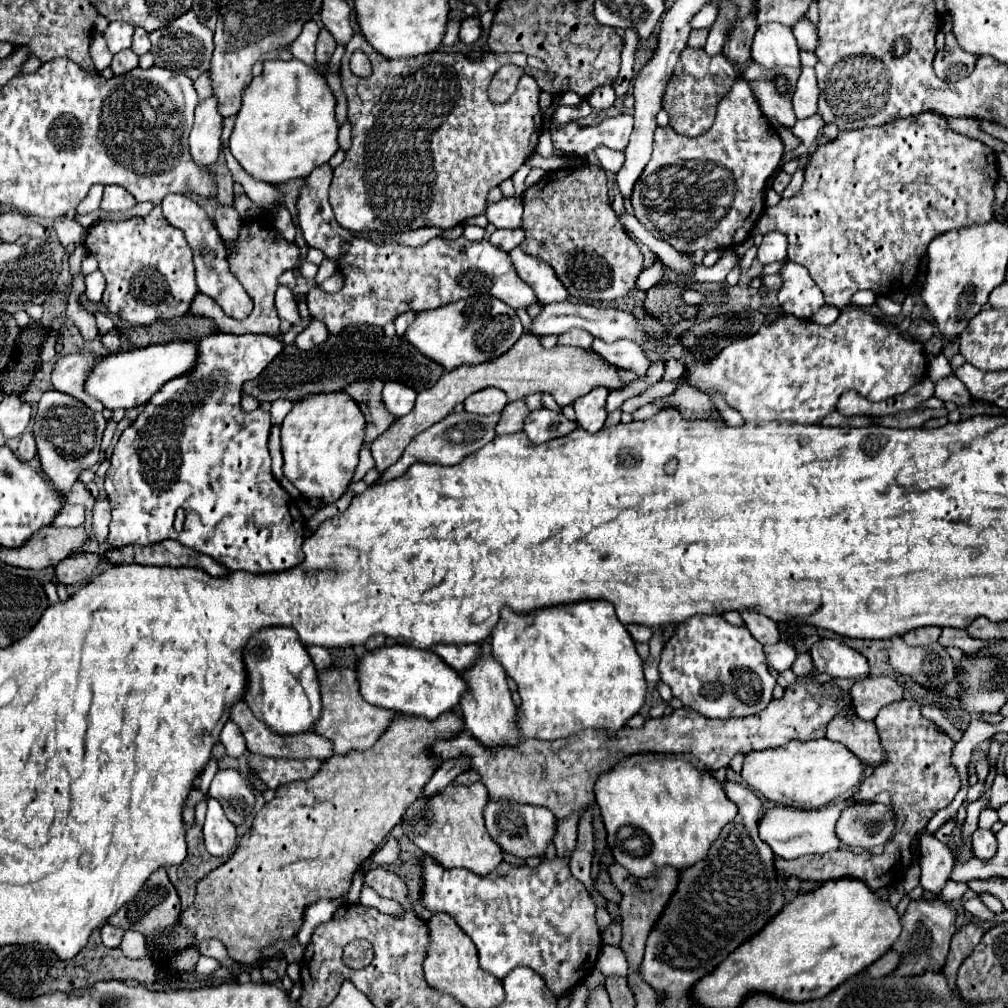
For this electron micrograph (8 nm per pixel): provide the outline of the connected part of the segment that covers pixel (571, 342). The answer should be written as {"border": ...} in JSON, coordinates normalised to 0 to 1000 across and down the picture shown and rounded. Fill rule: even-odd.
{"border":[[[570,325],[568,329],[561,329],[557,333],[553,333],[553,341],[559,343],[572,343],[572,345],[584,345],[588,339],[588,333],[584,333],[584,329]]]}

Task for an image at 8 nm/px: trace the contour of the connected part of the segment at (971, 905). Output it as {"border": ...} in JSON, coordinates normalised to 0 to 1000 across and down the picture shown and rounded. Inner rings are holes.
{"border":[[[971,889],[957,893],[957,897],[955,897],[955,899],[957,899],[957,903],[961,903],[967,911],[971,911],[971,913],[975,913],[975,915],[977,915],[977,913],[983,913],[983,911],[987,909],[985,905],[981,905],[981,903],[979,903],[979,899],[971,893]]]}

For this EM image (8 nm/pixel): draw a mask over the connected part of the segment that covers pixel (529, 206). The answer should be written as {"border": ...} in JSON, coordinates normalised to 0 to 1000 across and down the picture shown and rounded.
{"border":[[[576,163],[572,167],[543,171],[533,183],[523,187],[519,192],[519,204],[521,238],[515,246],[525,254],[543,260],[568,296],[576,300],[600,300],[616,296],[630,286],[630,276],[638,268],[638,252],[626,238],[624,230],[614,222],[614,216],[606,206],[598,167],[590,163]]]}

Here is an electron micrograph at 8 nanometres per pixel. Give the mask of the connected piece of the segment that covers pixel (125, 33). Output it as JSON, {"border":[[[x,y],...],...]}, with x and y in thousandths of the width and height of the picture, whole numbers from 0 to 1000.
{"border":[[[108,22],[106,30],[102,32],[102,38],[106,42],[106,48],[116,54],[120,50],[130,48],[130,38],[132,38],[132,26],[124,22]]]}

